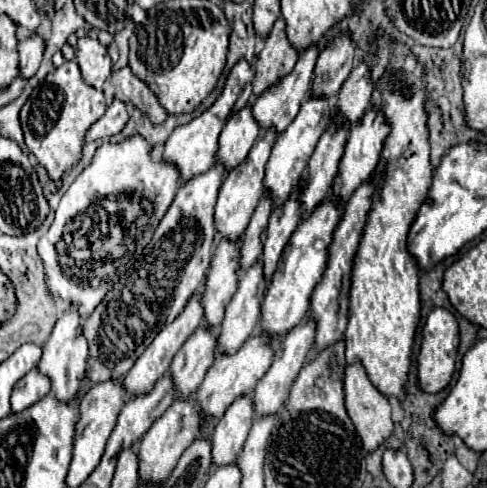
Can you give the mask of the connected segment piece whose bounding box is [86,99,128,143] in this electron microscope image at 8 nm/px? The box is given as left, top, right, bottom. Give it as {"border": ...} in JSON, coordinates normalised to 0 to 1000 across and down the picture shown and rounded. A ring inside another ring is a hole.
{"border":[[[234,203],[234,211],[222,219],[222,227],[181,264],[177,293],[230,281],[230,277],[246,273],[259,260],[259,252],[263,252],[259,215],[251,207],[242,207],[242,203]]]}

